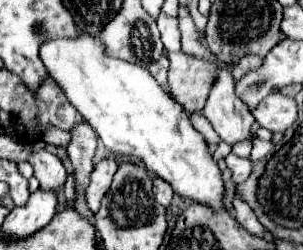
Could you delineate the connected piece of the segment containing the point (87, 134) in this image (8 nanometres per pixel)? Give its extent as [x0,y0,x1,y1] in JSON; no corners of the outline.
[67,122,97,220]

